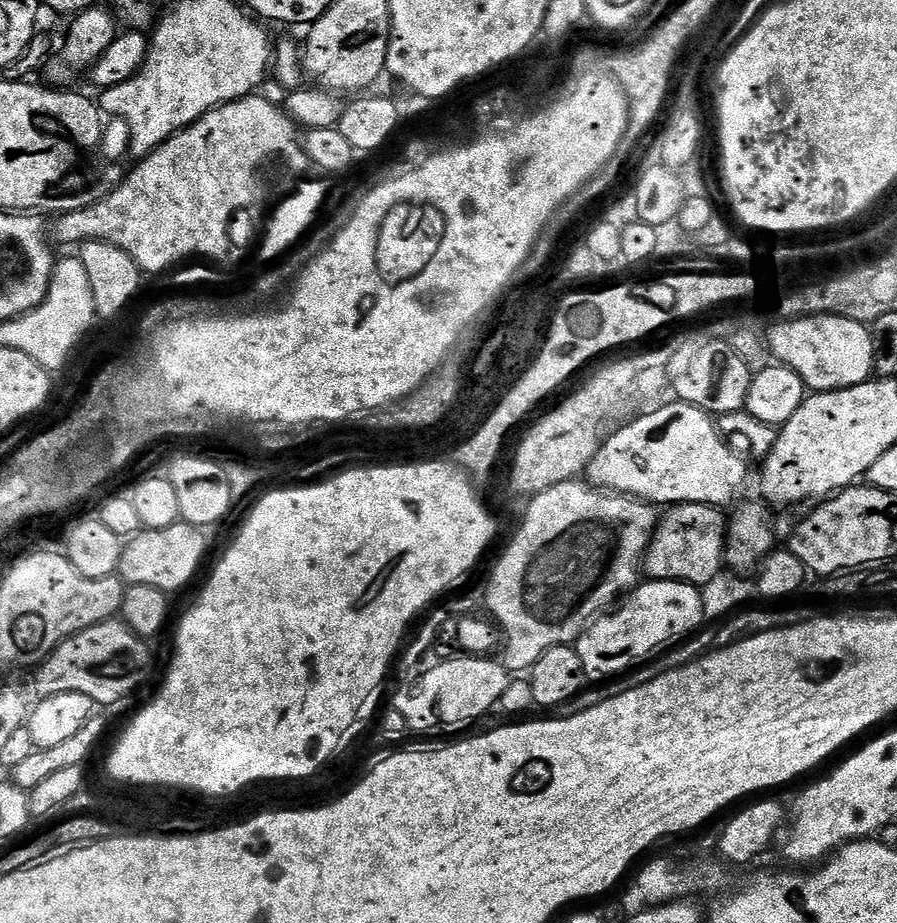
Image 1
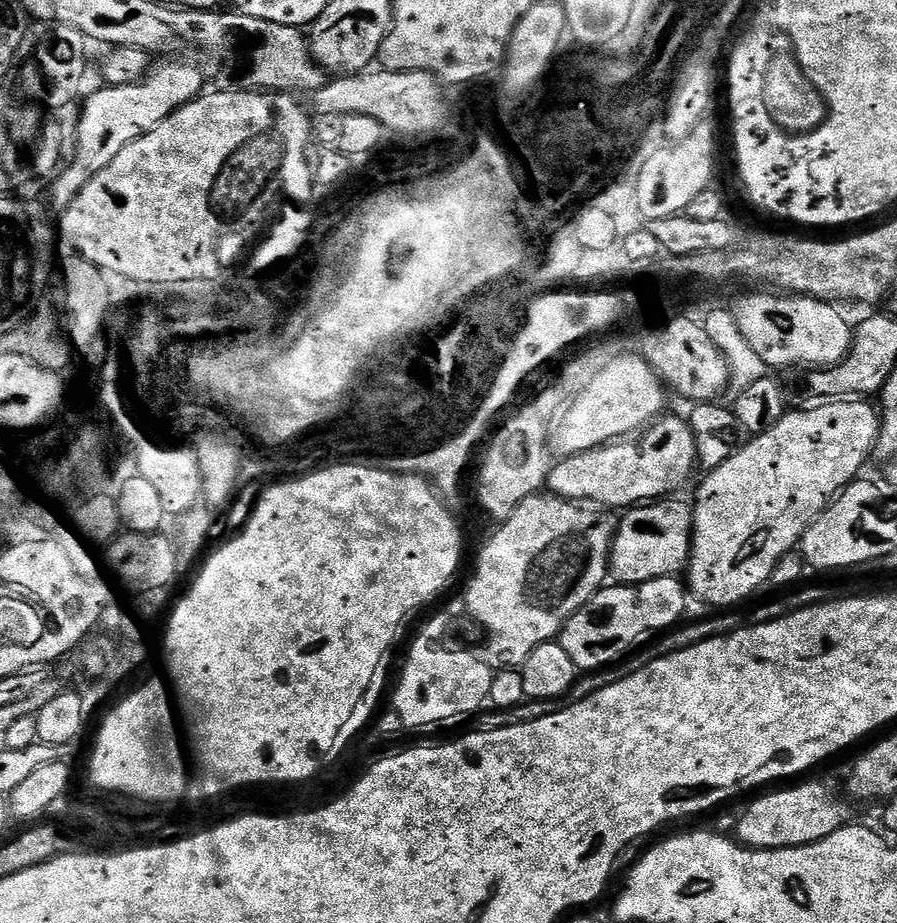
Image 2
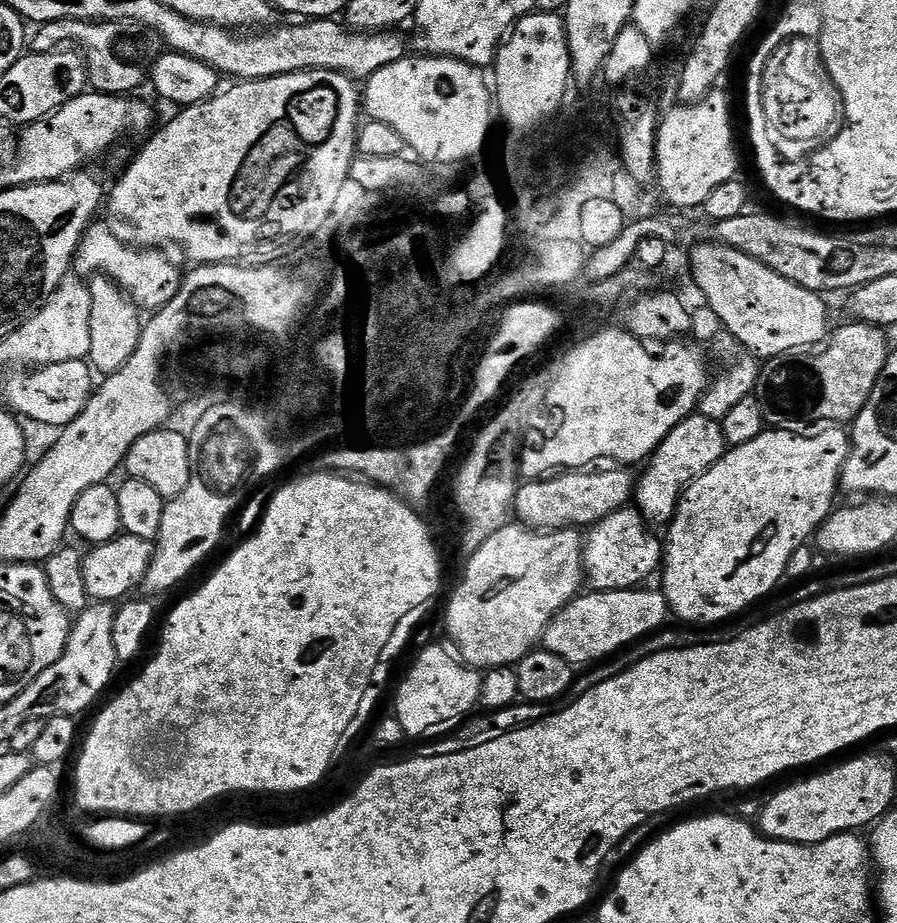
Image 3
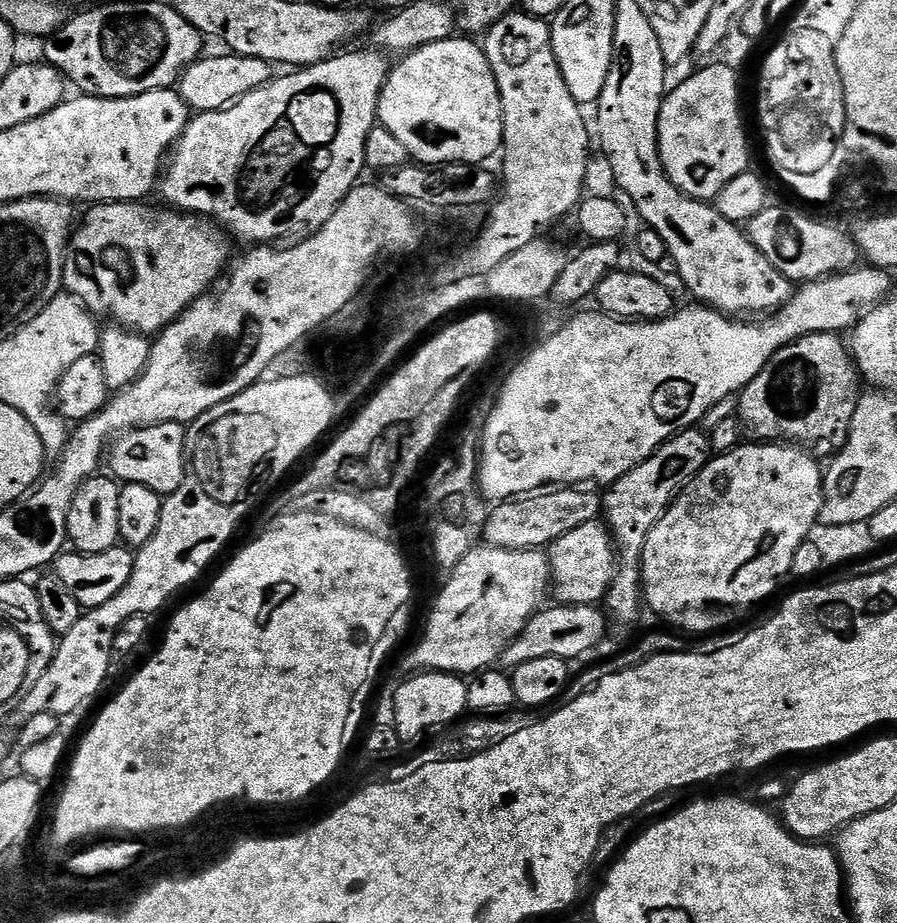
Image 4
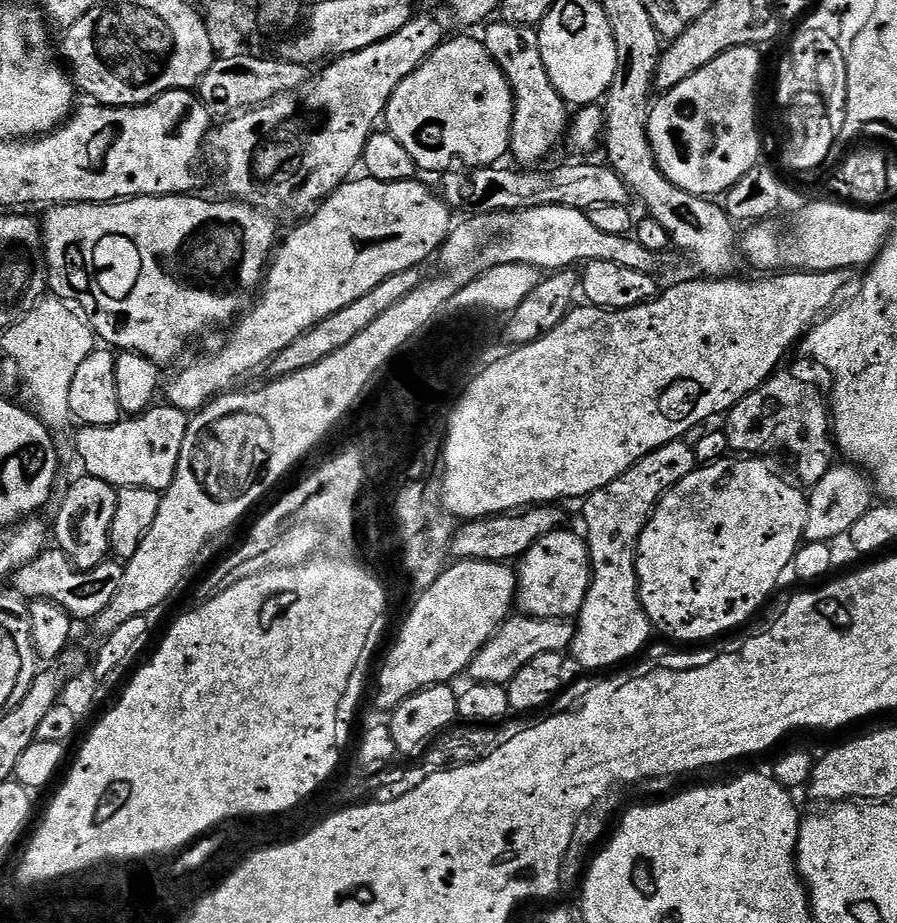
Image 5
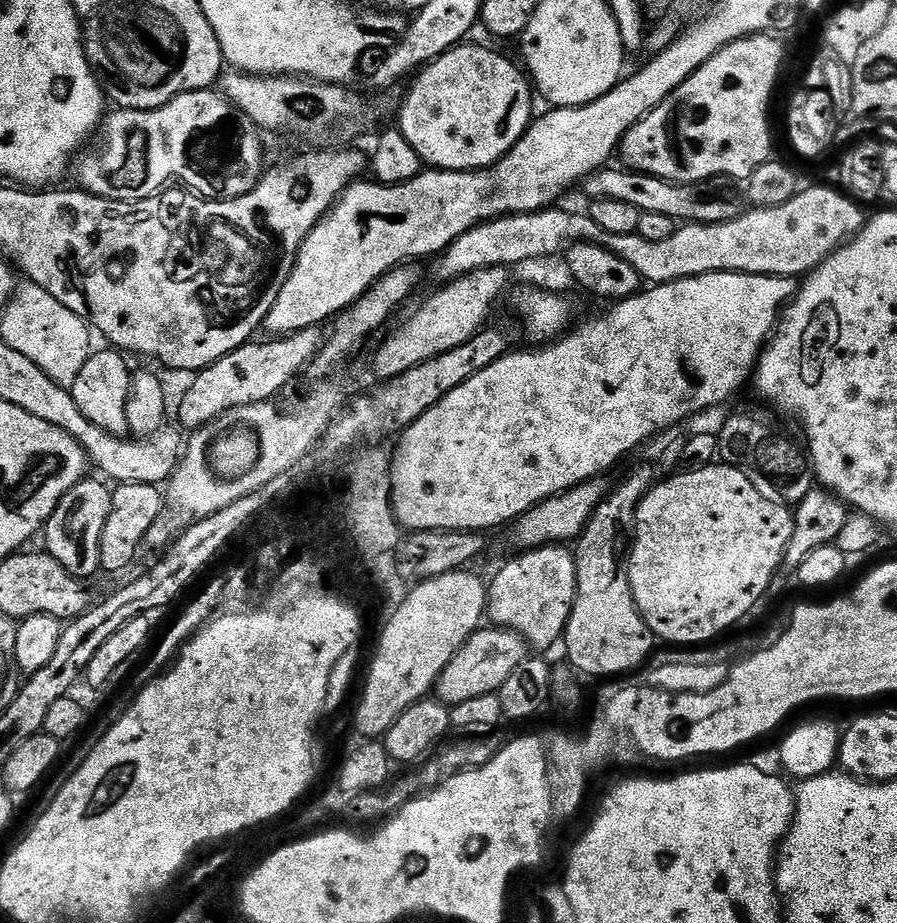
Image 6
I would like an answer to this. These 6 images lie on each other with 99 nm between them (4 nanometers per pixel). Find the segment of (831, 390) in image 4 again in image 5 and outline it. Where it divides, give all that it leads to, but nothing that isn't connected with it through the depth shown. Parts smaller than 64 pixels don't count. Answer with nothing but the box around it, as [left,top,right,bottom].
[722,371,838,486]

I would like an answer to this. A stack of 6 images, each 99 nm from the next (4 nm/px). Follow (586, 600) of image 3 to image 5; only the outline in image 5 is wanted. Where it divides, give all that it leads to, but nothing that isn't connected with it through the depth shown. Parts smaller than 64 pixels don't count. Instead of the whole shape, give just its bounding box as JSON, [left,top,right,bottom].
[467,614,576,685]

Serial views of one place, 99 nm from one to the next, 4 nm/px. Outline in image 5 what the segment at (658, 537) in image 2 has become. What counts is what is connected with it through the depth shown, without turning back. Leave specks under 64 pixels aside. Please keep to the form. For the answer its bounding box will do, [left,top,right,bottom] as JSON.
[518,527,592,620]

